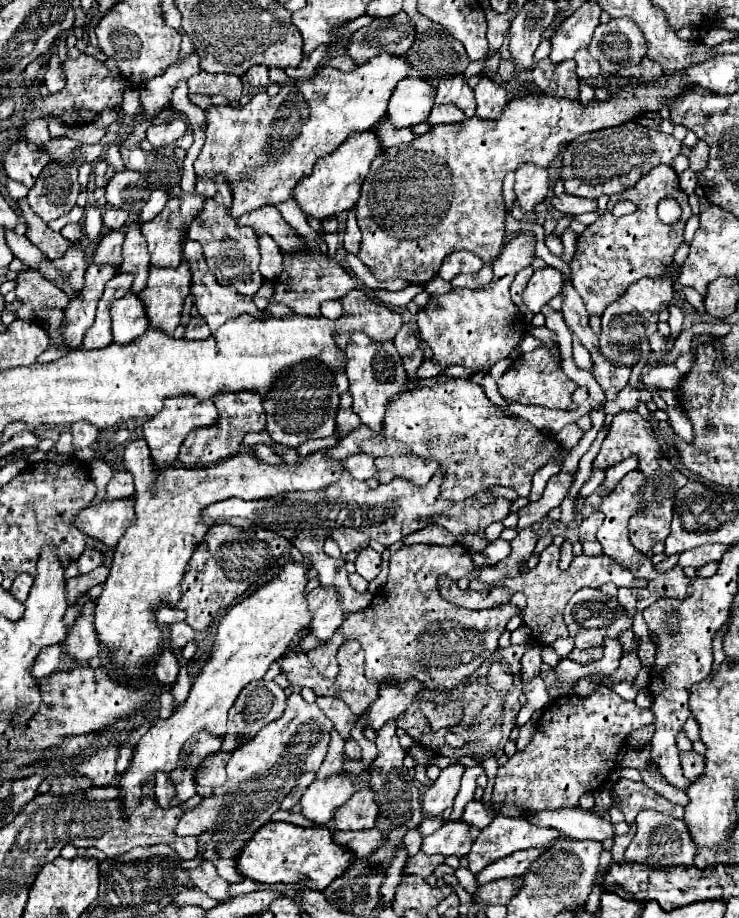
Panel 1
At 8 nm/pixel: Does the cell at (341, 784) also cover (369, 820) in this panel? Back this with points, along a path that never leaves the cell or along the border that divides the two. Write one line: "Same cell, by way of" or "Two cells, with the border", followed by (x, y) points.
Two cells, with the border (332, 819), (335, 816), (336, 810), (351, 799), (358, 787)

